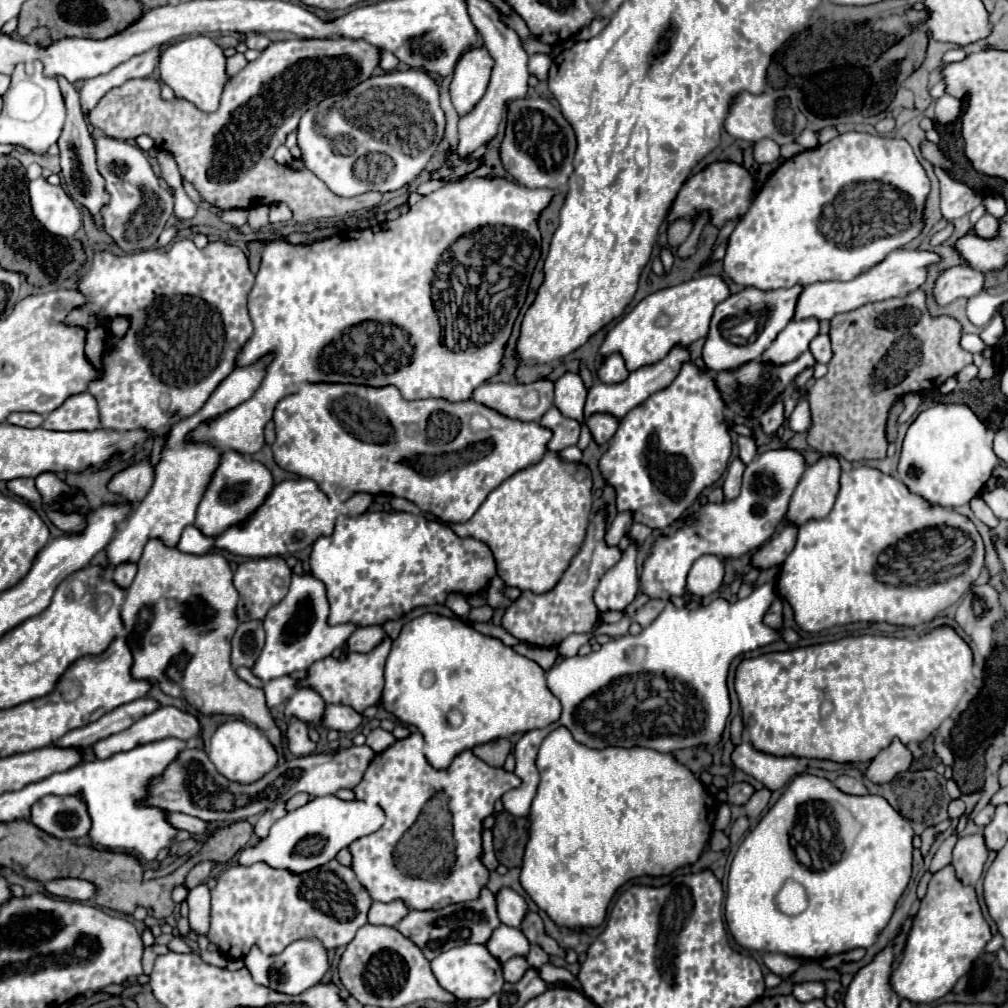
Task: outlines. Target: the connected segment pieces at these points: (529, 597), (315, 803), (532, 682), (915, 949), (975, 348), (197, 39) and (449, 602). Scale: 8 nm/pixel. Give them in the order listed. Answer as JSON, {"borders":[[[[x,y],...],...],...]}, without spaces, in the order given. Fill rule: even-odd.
{"borders":[[[[597,514],[587,528],[587,538],[583,542],[583,548],[571,560],[569,568],[555,584],[555,588],[543,594],[535,594],[529,590],[521,592],[521,596],[505,610],[501,626],[507,632],[511,632],[519,642],[527,642],[533,646],[547,646],[547,648],[557,646],[565,636],[573,632],[589,632],[599,618],[599,610],[593,604],[593,592],[601,576],[607,570],[611,570],[621,558],[621,550],[617,546],[613,548],[605,546],[603,534],[605,534],[605,516]]],[[[337,796],[311,798],[305,806],[287,812],[287,816],[277,820],[269,836],[261,838],[255,846],[243,848],[239,852],[239,864],[251,866],[257,862],[265,862],[271,868],[281,868],[291,874],[303,874],[331,862],[339,854],[339,850],[349,848],[349,844],[359,840],[361,836],[377,832],[383,824],[385,814],[381,812],[381,808],[363,800],[341,800]]],[[[425,612],[401,628],[385,664],[385,690],[381,702],[385,710],[397,716],[403,724],[417,726],[425,736],[425,756],[435,768],[447,768],[453,756],[477,744],[509,738],[515,732],[545,728],[561,716],[561,702],[547,688],[545,670],[537,662],[517,654],[497,638],[477,632],[463,620],[445,618],[433,612]],[[451,708],[459,708],[465,716],[463,724],[457,728],[447,724],[447,712]]],[[[949,864],[935,872],[921,908],[913,918],[899,968],[893,972],[893,990],[911,1002],[933,1002],[943,998],[955,982],[969,972],[973,960],[991,940],[991,928],[983,918],[983,910],[975,886],[965,886]]],[[[967,334],[967,336],[963,336],[961,346],[963,346],[967,352],[971,352],[971,354],[979,354],[979,352],[983,352],[983,350],[987,348],[987,346],[981,342],[981,338],[975,336],[975,334]]],[[[191,36],[169,46],[161,54],[159,74],[161,74],[161,82],[171,86],[177,98],[189,100],[203,112],[215,112],[219,108],[221,92],[229,80],[225,52],[209,36]]],[[[451,593],[446,600],[446,606],[461,619],[466,619],[471,610],[466,597],[459,593]]]]}

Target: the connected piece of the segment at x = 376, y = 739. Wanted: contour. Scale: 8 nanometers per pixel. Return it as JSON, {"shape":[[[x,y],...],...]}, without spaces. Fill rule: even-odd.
{"shape":[[[375,728],[375,730],[367,736],[367,746],[371,746],[375,752],[383,752],[383,750],[389,748],[395,740],[397,740],[397,738],[395,738],[391,732],[387,732],[387,730],[383,730],[383,728]]]}

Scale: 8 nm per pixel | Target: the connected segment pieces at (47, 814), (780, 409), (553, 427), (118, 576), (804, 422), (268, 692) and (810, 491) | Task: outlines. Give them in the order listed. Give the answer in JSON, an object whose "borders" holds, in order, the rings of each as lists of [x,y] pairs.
{"borders":[[[[81,794],[43,796],[31,806],[29,820],[43,832],[65,840],[77,840],[91,828],[91,816]]],[[[777,396],[777,400],[761,416],[761,426],[767,434],[775,432],[785,422],[785,404],[783,402],[785,402],[785,396]]],[[[551,406],[545,412],[545,416],[541,418],[539,424],[553,432],[553,436],[551,436],[551,440],[547,444],[547,448],[553,450],[553,452],[559,452],[559,450],[563,450],[567,446],[573,446],[579,440],[579,430],[581,430],[579,422],[571,420],[571,418],[565,418],[555,406]]],[[[123,562],[119,566],[113,568],[111,576],[113,580],[121,586],[121,588],[129,588],[129,584],[133,582],[135,578],[135,572],[137,572],[137,562]]],[[[799,402],[795,406],[795,410],[789,416],[789,426],[795,432],[807,432],[809,430],[809,426],[811,426],[811,412],[809,412],[807,402]]],[[[281,676],[277,680],[271,680],[267,686],[265,686],[265,698],[267,698],[267,708],[275,708],[279,704],[283,704],[285,700],[289,700],[289,696],[293,694],[295,690],[295,682],[293,678],[289,676]]],[[[835,456],[821,458],[803,474],[787,508],[787,524],[803,526],[809,520],[825,518],[833,508],[839,488],[839,462]]]]}

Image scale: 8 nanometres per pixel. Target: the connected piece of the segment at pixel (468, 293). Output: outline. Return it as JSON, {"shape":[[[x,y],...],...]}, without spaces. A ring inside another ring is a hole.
{"shape":[[[471,178],[471,180],[463,180],[463,182],[449,182],[443,188],[435,190],[433,194],[423,196],[423,200],[419,200],[415,206],[411,206],[411,210],[407,214],[399,216],[397,220],[387,220],[387,222],[381,222],[381,224],[367,228],[367,230],[349,230],[349,232],[341,232],[337,236],[331,236],[331,238],[325,238],[325,240],[319,240],[313,244],[299,244],[299,246],[293,246],[289,242],[285,244],[285,240],[271,242],[263,252],[261,268],[257,272],[255,286],[249,294],[249,316],[253,320],[255,332],[249,338],[249,342],[245,344],[245,348],[239,352],[237,366],[251,364],[267,352],[275,352],[275,360],[267,366],[267,376],[251,400],[225,412],[223,416],[219,416],[213,422],[201,424],[197,430],[191,432],[191,438],[201,440],[201,442],[209,442],[217,450],[219,448],[221,450],[235,450],[235,452],[247,454],[247,456],[259,452],[265,444],[263,428],[271,420],[275,404],[283,396],[291,394],[293,384],[299,384],[303,380],[307,380],[307,382],[347,382],[347,384],[363,384],[363,386],[375,386],[375,388],[393,384],[407,400],[419,400],[419,398],[449,398],[453,402],[467,400],[477,386],[481,386],[485,380],[495,376],[499,370],[503,346],[505,346],[505,342],[511,334],[511,326],[513,326],[513,322],[525,302],[529,280],[531,280],[533,268],[537,264],[537,258],[541,254],[541,236],[539,236],[539,228],[537,228],[537,216],[549,204],[553,194],[555,194],[555,190],[527,188],[527,186],[519,186],[515,182],[503,180],[503,178]],[[405,336],[411,344],[409,354],[405,350]]]}

